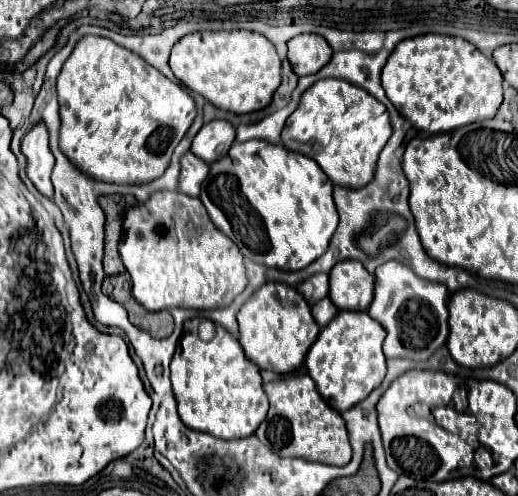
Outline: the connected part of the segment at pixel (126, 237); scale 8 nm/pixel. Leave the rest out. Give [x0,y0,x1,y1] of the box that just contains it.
[119,191,247,311]

